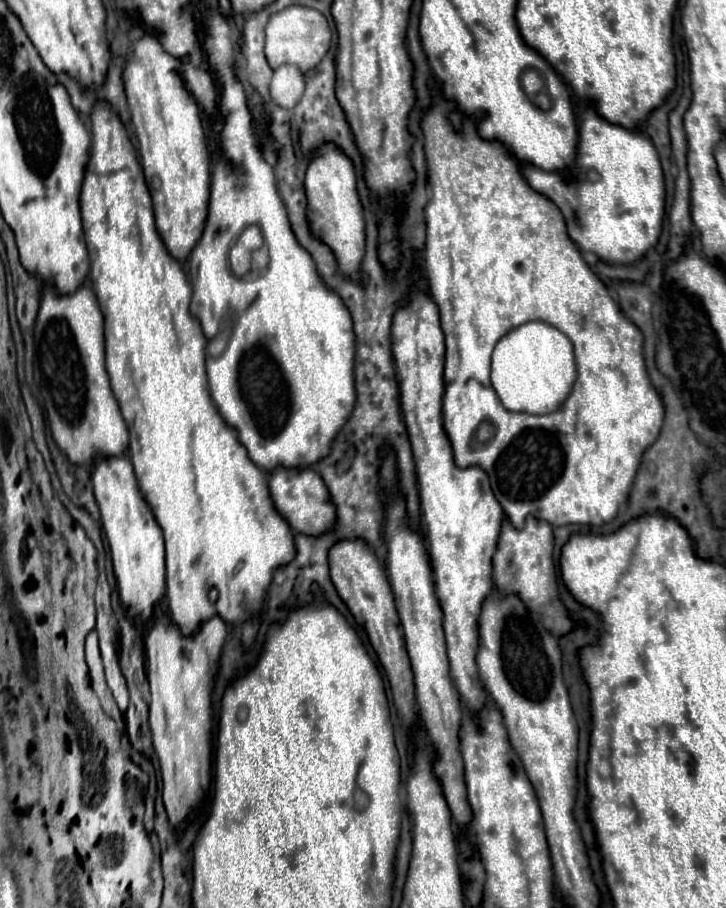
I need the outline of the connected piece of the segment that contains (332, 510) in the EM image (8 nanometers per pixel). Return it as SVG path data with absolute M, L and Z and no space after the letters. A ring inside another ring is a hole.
M276 468L268 476L268 486L276 510L288 520L294 532L304 532L304 536L320 536L320 532L328 532L328 528L336 524L336 506L324 480L314 468L306 468L302 472Z

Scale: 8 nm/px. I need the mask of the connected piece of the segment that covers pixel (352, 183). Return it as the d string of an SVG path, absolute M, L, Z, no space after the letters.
M326 144L318 150L314 160L310 162L304 186L308 194L310 230L332 248L340 272L356 280L360 272L360 260L364 256L364 218L356 192L356 176L352 162L336 146Z

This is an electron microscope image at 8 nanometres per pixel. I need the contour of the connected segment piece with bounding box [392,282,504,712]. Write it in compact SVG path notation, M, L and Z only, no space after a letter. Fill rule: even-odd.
M424 282L410 294L410 304L398 308L394 314L392 352L400 382L404 424L410 434L420 484L422 518L436 596L444 612L450 676L466 710L476 712L488 698L476 672L476 616L480 616L480 604L494 592L492 556L496 552L504 512L490 490L486 472L478 466L458 468L454 464L452 444L448 436L444 436L444 424L440 424L440 400L444 396L444 334L440 330L438 308L428 296Z

